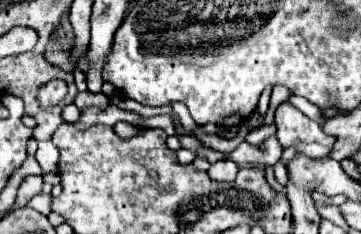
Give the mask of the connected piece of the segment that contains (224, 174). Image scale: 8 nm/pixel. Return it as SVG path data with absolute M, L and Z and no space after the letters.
M218 160L216 164L210 166L208 174L210 174L210 178L214 178L218 182L230 182L236 178L238 166L232 160Z

